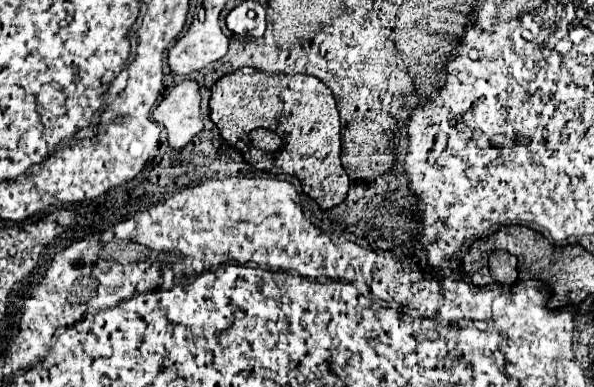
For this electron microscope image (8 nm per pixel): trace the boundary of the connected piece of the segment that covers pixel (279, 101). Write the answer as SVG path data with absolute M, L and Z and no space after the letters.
M252 67L238 69L236 73L224 75L222 79L216 81L212 87L212 99L210 99L210 117L220 129L222 139L234 147L238 141L248 143L248 133L262 127L262 129L272 129L276 135L282 139L282 147L278 153L264 153L250 149L246 155L246 163L250 163L254 169L268 171L268 173L288 173L300 179L302 191L312 197L320 209L332 209L340 205L346 199L348 193L348 175L344 167L340 165L340 121L338 121L338 109L332 97L332 91L316 77L310 75L264 75Z

